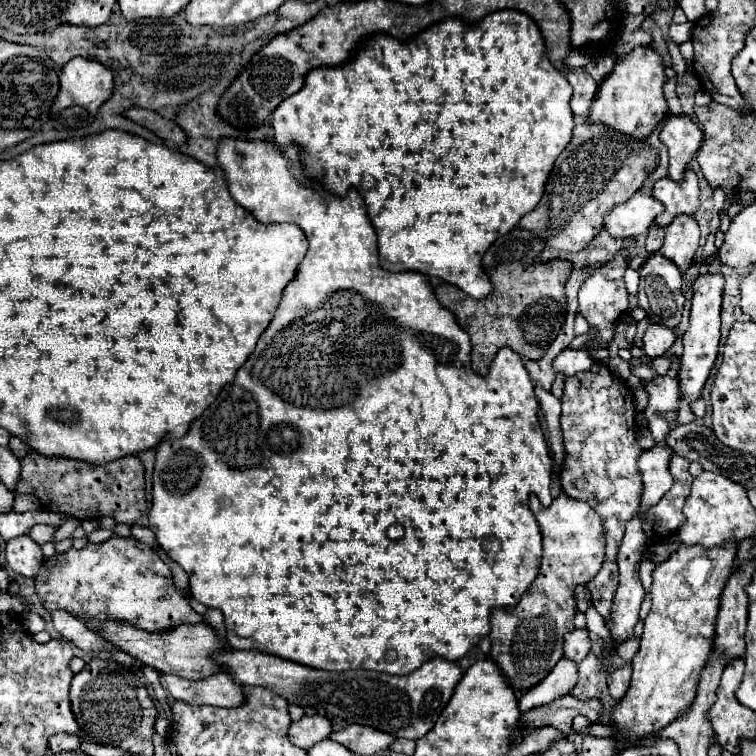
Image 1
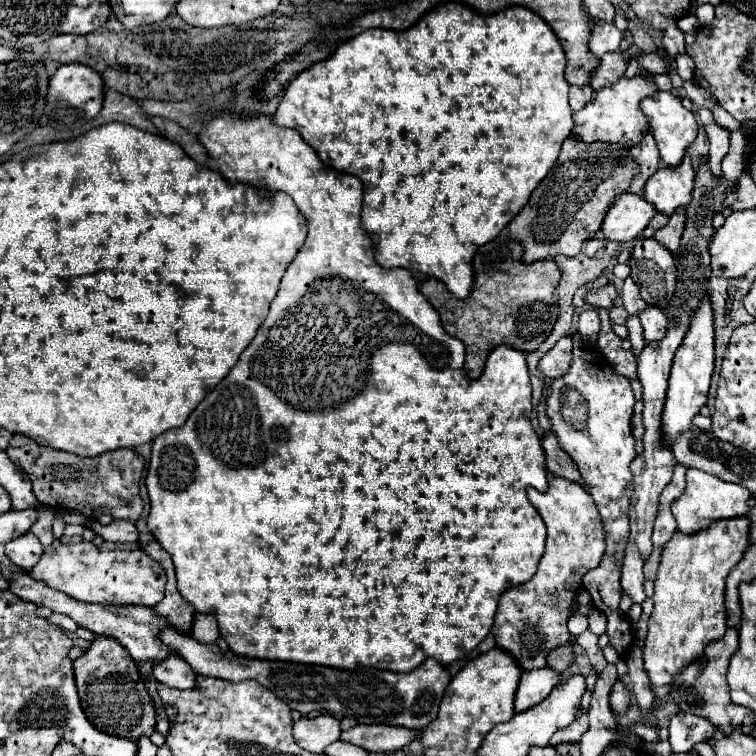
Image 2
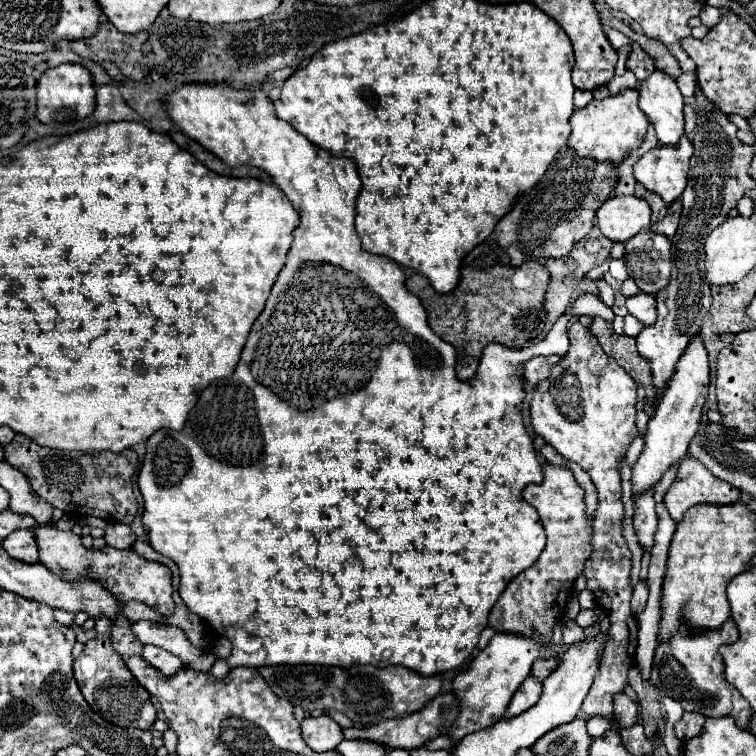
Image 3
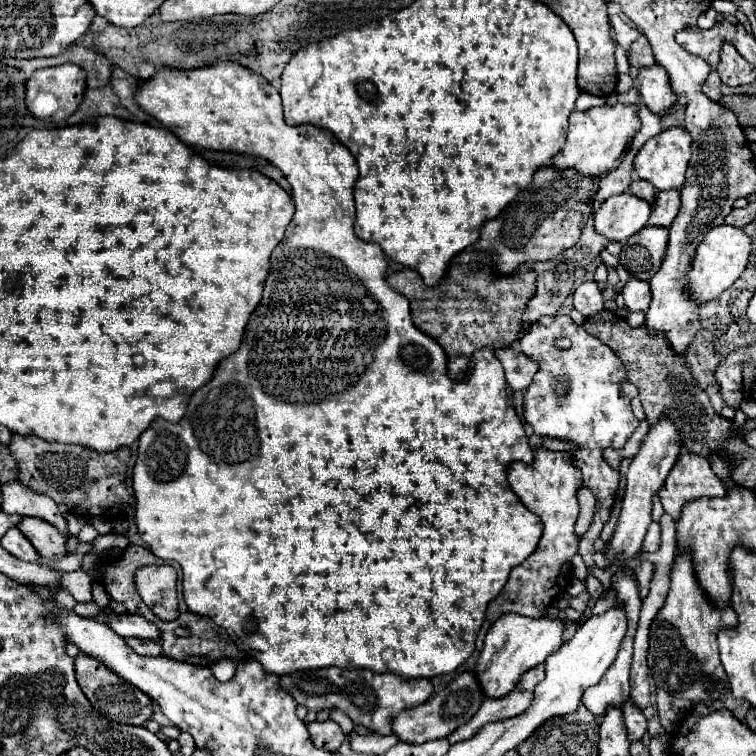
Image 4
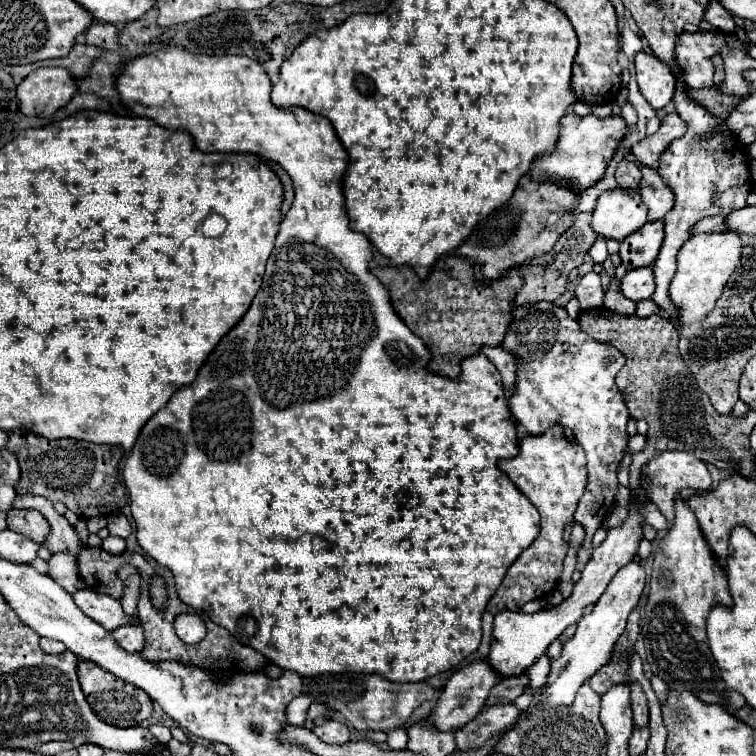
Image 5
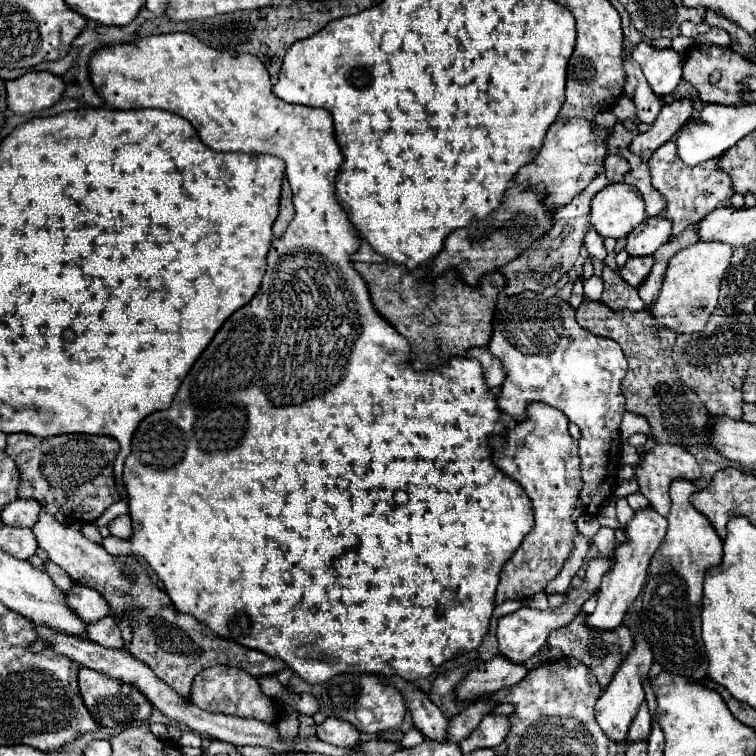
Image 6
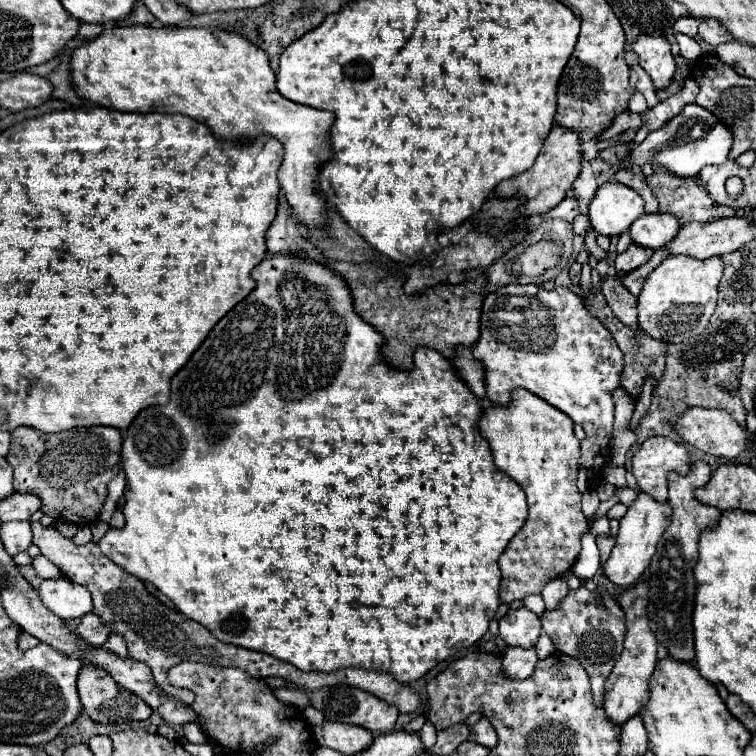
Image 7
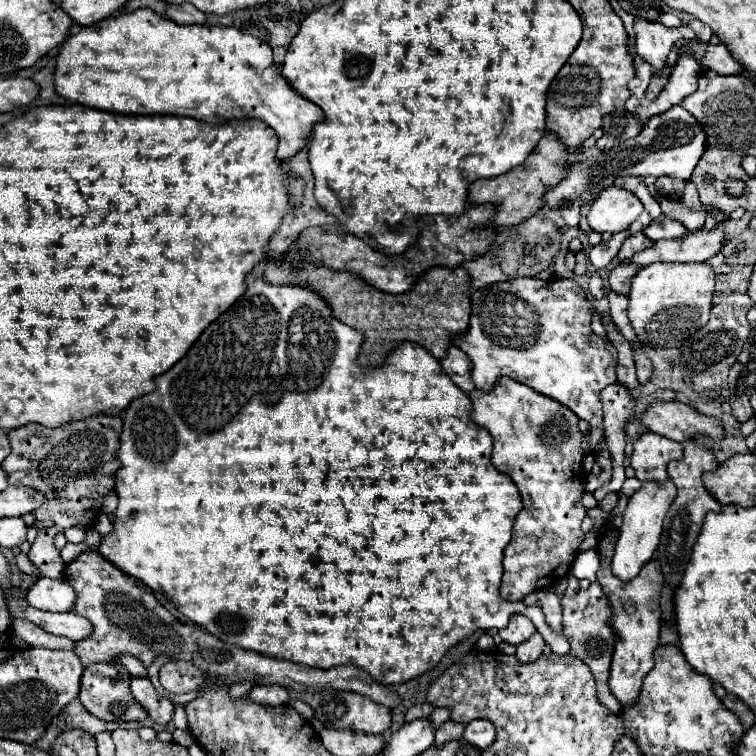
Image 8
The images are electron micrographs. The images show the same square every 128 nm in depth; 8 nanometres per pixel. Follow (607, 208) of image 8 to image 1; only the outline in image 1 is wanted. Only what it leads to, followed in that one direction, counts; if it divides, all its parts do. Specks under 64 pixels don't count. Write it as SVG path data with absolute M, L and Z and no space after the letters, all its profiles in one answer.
M636 192L628 202L618 204L604 220L612 238L636 238L644 234L664 206L652 196Z

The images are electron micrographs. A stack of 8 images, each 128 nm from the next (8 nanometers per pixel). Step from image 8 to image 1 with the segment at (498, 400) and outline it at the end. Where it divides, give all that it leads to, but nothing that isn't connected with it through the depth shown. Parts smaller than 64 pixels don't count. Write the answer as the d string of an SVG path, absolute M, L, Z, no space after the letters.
M560 492L550 506L542 506L536 494L530 496L528 504L542 528L544 556L540 574L514 608L496 608L490 620L490 656L498 662L518 696L522 690L538 684L562 658L562 638L566 632L574 630L574 588L598 574L606 550L602 518L588 502L568 498Z

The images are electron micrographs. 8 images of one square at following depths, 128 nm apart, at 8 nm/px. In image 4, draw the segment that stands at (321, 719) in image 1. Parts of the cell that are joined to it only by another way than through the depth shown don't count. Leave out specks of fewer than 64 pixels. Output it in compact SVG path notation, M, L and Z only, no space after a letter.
M332 720L312 722L312 724L308 724L308 732L310 732L310 740L314 742L316 748L330 750L330 752L336 752L346 738L342 728Z

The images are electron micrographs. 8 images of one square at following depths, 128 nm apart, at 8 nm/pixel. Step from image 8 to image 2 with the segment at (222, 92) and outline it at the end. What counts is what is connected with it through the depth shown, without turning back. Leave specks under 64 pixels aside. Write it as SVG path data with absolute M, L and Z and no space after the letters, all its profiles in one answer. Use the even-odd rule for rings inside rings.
M198 110L194 112L194 118L202 122L198 140L218 162L224 178L228 182L282 190L292 196L302 216L308 216L308 236L288 266L266 320L242 352L238 364L196 406L180 430L168 430L154 438L146 474L150 496L148 528L174 560L182 598L196 612L216 616L220 634L236 656L332 668L376 666L392 672L412 672L426 658L434 658L442 666L448 666L454 660L464 658L486 638L494 624L498 596L506 588L530 580L544 554L546 526L526 498L528 486L534 486L540 492L548 488L544 450L530 426L532 388L526 354L508 346L496 346L488 354L482 376L478 380L468 380L462 372L464 344L440 328L436 310L418 292L412 274L404 268L382 268L374 260L372 240L360 224L364 190L356 176L326 166L296 130L278 126L266 114L248 116L230 110ZM492 406L500 410L486 410ZM188 452L194 460L188 458ZM246 638L252 642L248 648Z

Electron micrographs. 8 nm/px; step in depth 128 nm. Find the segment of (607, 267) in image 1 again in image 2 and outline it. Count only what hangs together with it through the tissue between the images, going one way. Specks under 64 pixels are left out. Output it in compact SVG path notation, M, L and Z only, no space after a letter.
M608 284L604 290L588 292L588 294L586 294L586 302L588 302L588 304L594 304L594 306L598 306L598 308L610 308L610 306L614 304L616 296L618 296L618 290L616 290L612 284Z

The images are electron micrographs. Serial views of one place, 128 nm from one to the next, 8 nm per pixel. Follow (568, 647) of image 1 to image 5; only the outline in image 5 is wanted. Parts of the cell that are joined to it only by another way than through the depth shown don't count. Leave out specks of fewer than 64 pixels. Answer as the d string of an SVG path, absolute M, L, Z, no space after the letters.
M524 674L520 676L512 676L512 678L504 678L486 698L484 708L496 706L496 704L510 704L516 696L520 696L524 692L524 688L528 686L528 678Z

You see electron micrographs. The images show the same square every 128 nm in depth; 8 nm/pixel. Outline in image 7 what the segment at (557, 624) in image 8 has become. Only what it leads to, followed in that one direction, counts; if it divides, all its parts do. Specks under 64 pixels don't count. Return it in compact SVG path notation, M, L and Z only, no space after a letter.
M558 576L556 580L548 582L542 590L542 598L544 598L544 604L546 604L546 610L554 610L562 598L568 594L568 584L564 580L564 576Z

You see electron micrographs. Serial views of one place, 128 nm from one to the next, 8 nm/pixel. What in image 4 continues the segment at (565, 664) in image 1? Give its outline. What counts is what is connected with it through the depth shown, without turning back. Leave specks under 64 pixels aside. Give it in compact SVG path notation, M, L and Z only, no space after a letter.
M510 692L502 698L486 698L484 704L480 706L480 710L476 712L476 716L468 724L462 724L456 732L452 732L448 736L448 742L456 744L462 740L468 740L488 722L498 722L498 720L506 720L506 718L522 714L530 706L532 698L534 698L532 692L528 692L528 694L526 692Z

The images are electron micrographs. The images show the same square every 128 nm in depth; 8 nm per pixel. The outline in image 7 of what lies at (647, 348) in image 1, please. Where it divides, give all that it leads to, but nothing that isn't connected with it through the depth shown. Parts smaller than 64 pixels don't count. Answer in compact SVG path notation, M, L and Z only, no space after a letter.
M632 242L632 244L628 246L628 250L626 250L626 252L622 252L622 254L618 254L618 256L616 256L614 266L616 266L618 274L626 274L626 272L630 272L630 270L638 268L640 264L648 262L652 254L654 254L654 250L652 250L652 248L644 248L644 246L638 246L638 244L634 244L634 242Z

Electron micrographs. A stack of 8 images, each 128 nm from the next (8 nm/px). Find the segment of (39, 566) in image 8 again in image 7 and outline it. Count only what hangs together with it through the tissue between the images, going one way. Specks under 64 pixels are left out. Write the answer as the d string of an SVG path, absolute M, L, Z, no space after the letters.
M20 426L12 432L12 446L6 456L8 464L14 468L14 490L16 492L32 492L42 500L42 512L58 518L58 520L74 520L86 518L92 522L98 520L100 508L108 496L108 482L118 474L120 466L120 446L122 434L112 426L88 426L88 428L70 428L58 434L44 434L30 426Z

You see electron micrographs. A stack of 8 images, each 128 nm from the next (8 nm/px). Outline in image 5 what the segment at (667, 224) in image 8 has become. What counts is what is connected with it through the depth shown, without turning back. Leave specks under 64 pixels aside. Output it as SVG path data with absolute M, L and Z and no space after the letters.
M648 222L644 228L632 232L632 236L626 236L620 244L620 258L622 264L632 270L640 266L652 266L660 246L664 240L664 222Z

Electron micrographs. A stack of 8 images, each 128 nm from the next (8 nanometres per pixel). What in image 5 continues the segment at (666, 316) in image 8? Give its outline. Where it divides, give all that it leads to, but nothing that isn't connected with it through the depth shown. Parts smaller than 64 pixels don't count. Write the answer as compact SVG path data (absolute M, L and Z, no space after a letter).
M720 232L720 234L698 234L692 236L678 252L678 270L670 282L670 300L676 306L676 322L680 326L700 322L706 318L716 300L722 294L724 284L728 282L730 274L734 272L736 264L742 256L742 242L732 232Z

